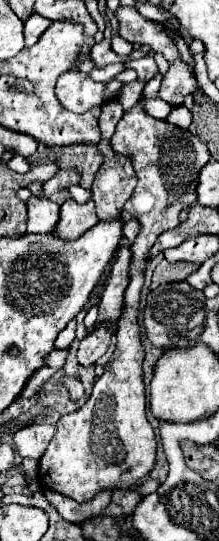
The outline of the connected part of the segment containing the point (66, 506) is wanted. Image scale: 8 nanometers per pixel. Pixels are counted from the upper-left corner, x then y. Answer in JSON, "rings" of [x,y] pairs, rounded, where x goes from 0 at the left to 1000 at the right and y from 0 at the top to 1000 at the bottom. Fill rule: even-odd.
{"rings":[[[479,904],[447,913],[447,917],[429,917],[429,924],[420,928],[393,928],[393,932],[356,932],[347,924],[320,924],[320,921],[301,921],[301,917],[283,917],[283,913],[256,913],[256,909],[210,909],[210,917],[219,917],[219,924],[228,924],[228,932],[265,943],[265,950],[283,954],[283,957],[301,957],[311,965],[338,965],[338,969],[365,969],[374,961],[393,961],[393,957],[420,957],[420,954],[447,954],[447,950],[466,950],[475,946],[475,939],[502,932],[502,924],[511,924],[511,906]]]}

